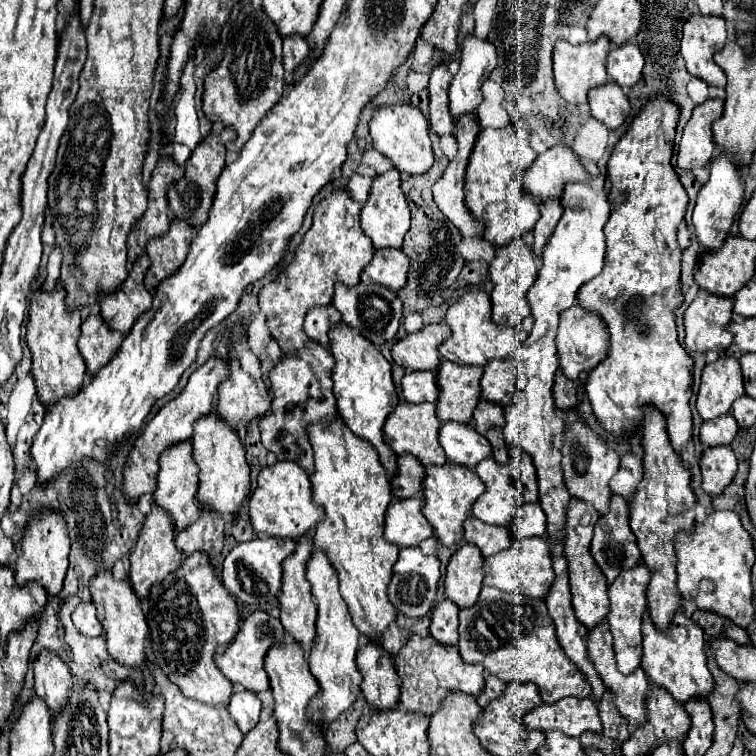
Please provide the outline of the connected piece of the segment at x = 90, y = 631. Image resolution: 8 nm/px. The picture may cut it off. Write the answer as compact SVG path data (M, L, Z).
M79 604L79 606L75 608L75 612L73 612L71 618L73 618L75 628L77 628L81 634L85 634L85 636L89 636L89 638L97 638L97 636L103 634L103 628L101 628L101 624L99 624L99 620L97 620L97 616L95 616L93 604Z

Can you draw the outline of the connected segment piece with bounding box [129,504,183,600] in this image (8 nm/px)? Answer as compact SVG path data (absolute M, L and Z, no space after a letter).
M153 504L151 514L145 518L145 524L139 532L137 544L135 544L135 552L129 556L131 560L131 570L129 570L129 584L135 592L135 596L139 600L149 598L149 590L153 584L159 584L161 580L165 580L165 576L169 572L175 572L177 568L181 568L183 564L183 554L177 552L175 542L173 542L175 534L173 534L173 524L171 518L165 514L165 510L161 510L159 506Z

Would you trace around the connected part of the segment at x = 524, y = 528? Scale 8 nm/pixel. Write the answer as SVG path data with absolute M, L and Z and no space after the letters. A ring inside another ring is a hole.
M523 504L523 514L515 518L511 530L519 536L543 536L547 532L543 508L539 504Z

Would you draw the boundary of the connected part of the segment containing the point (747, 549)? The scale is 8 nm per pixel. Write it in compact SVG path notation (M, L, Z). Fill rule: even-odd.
M713 512L705 522L697 522L693 536L681 534L677 546L677 588L685 600L695 602L699 610L707 610L729 618L741 628L755 620L751 566L755 562L755 546L749 532L741 526L735 512Z

